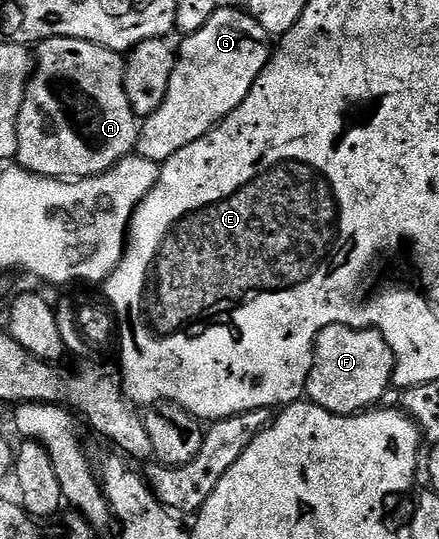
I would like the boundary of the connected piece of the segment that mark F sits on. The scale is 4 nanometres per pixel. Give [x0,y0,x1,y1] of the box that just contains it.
[305,325,395,417]

